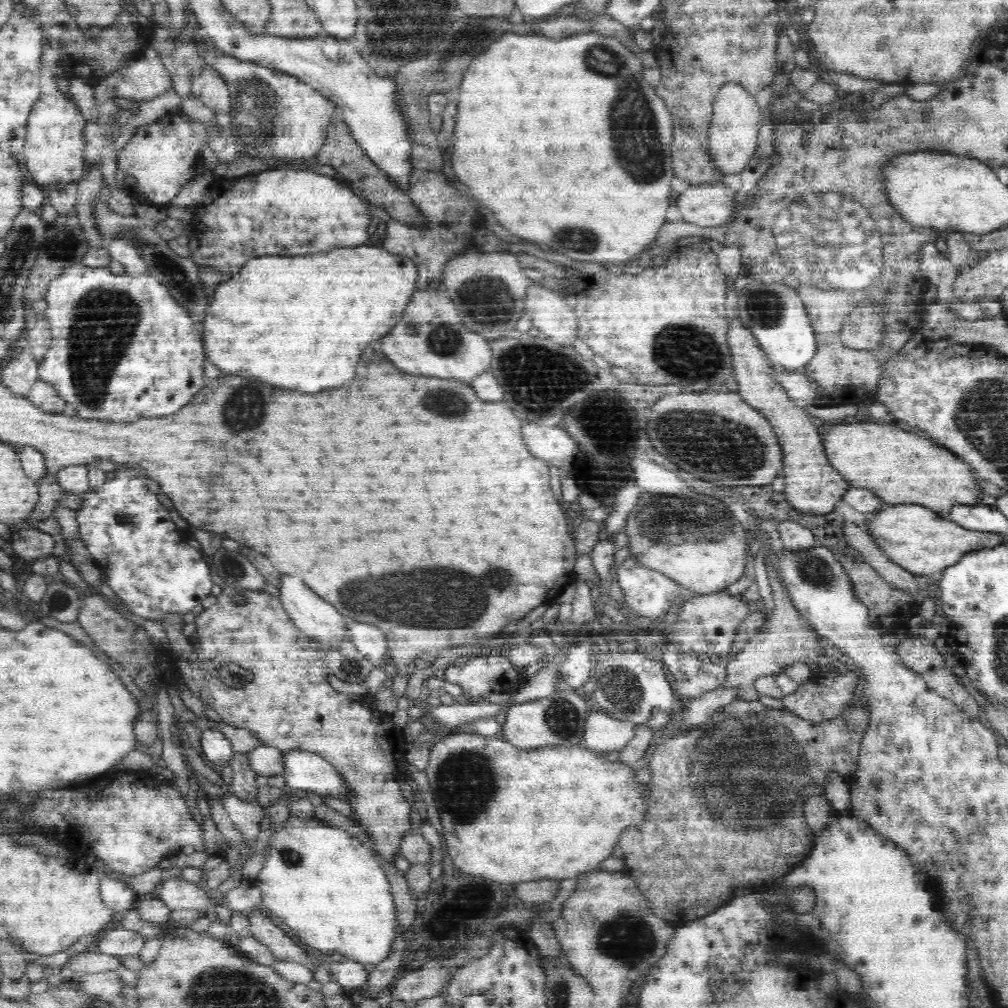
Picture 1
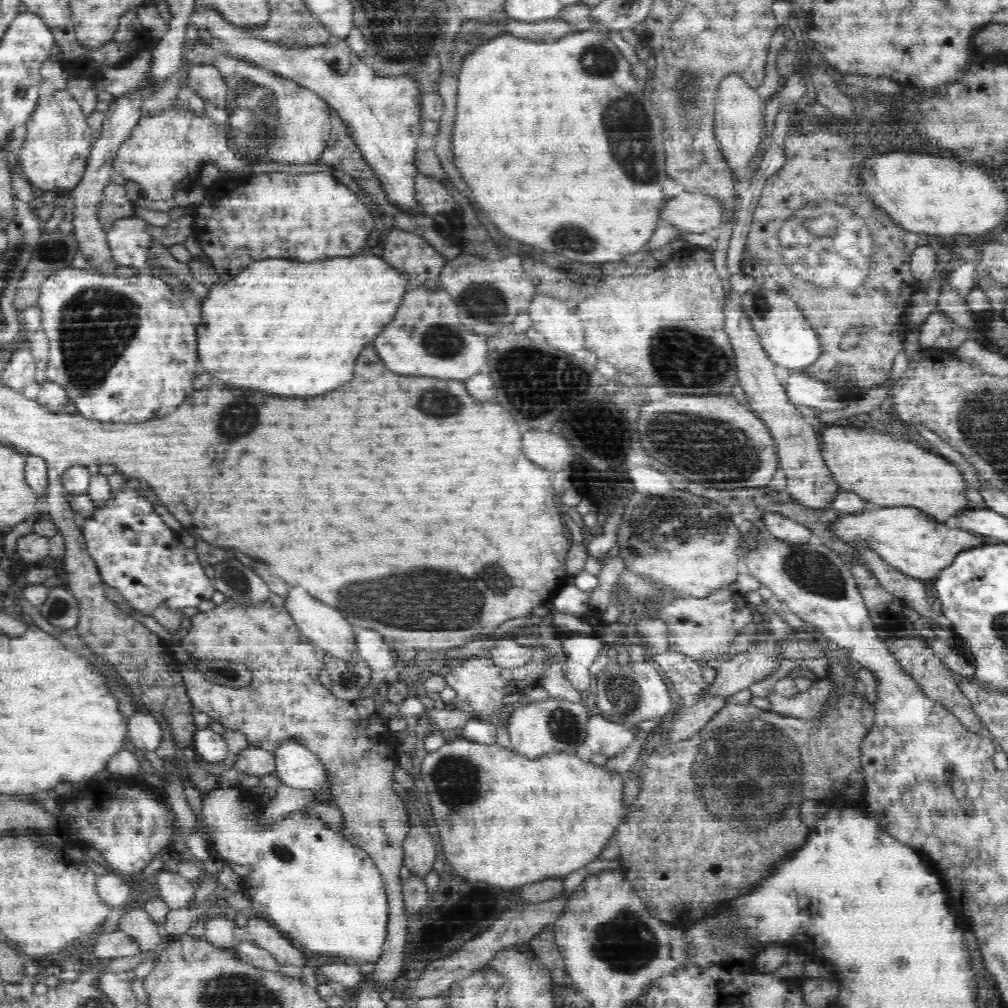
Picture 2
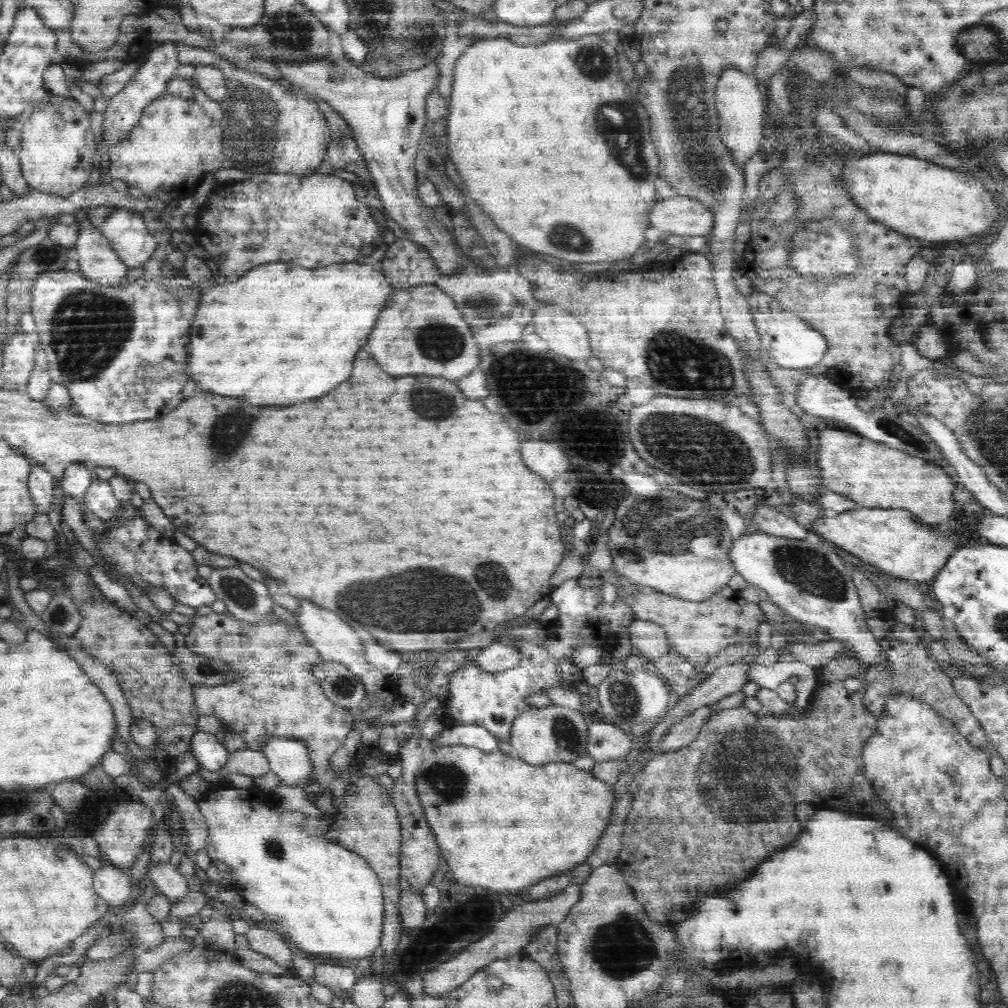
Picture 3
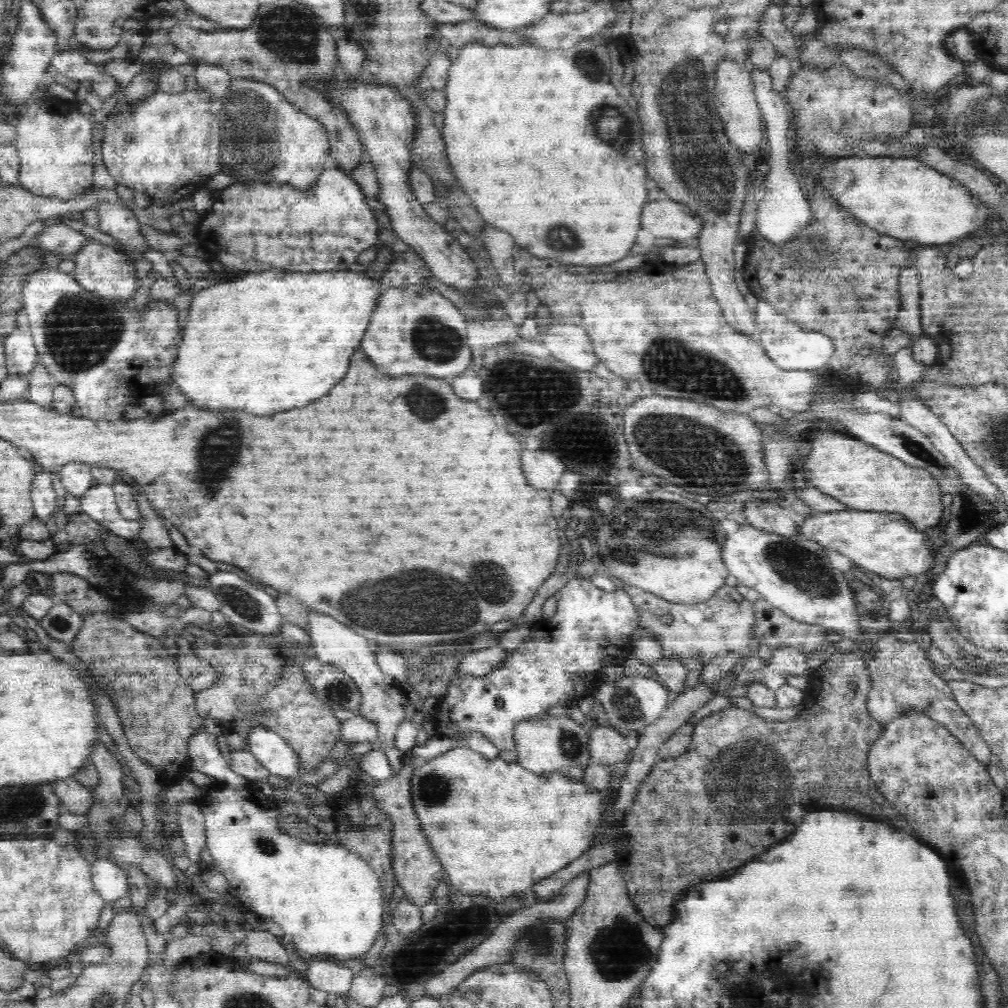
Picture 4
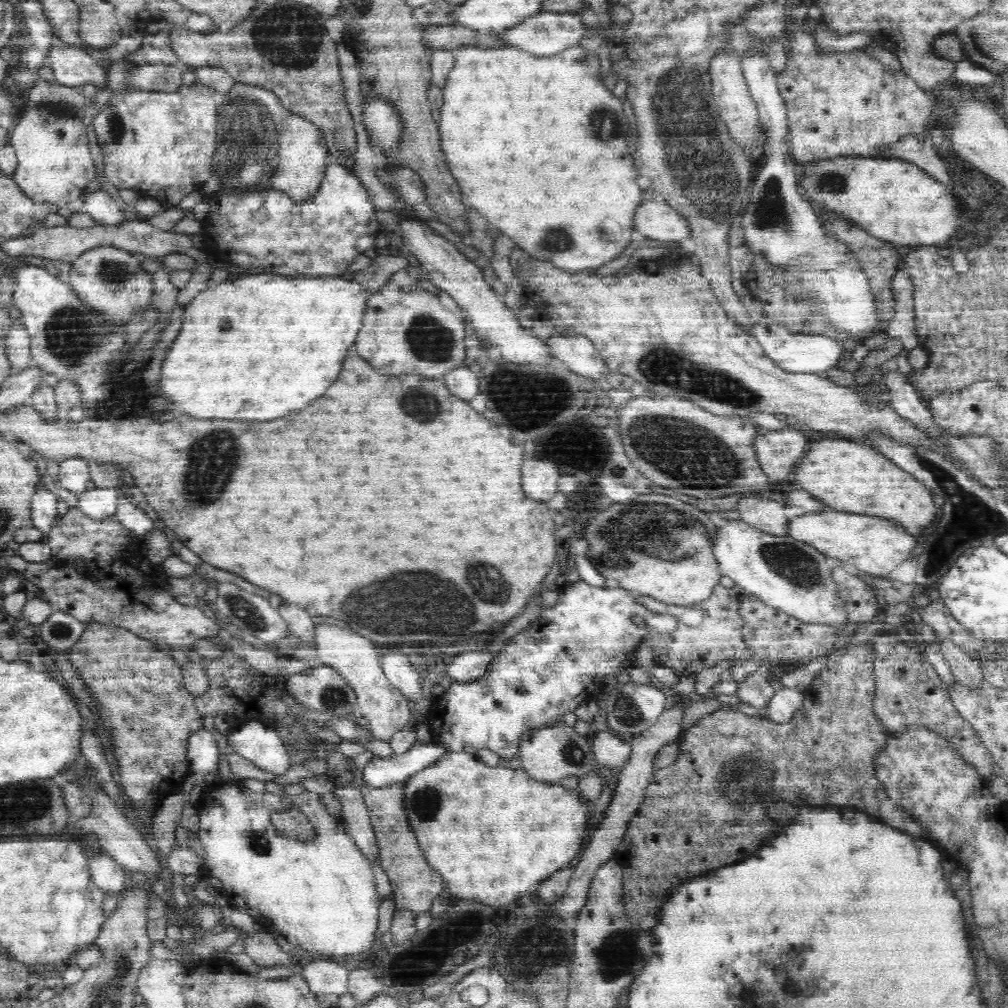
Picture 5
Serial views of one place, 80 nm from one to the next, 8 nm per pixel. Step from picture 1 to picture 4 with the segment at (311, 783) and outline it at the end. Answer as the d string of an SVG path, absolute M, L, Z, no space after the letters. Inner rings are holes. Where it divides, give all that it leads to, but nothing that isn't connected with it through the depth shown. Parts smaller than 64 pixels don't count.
M254 728L245 738L245 748L270 774L294 777L302 767L299 754L278 734L266 728Z

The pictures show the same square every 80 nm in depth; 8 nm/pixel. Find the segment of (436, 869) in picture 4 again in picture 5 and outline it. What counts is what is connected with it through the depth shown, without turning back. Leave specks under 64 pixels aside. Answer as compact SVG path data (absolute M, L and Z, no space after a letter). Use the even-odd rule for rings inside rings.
M396 782L394 786L386 788L372 788L365 783L360 786L362 798L370 815L370 825L374 831L374 837L378 846L378 859L390 885L396 910L407 908L418 916L420 912L430 911L434 900L442 894L444 881L438 872L431 869L426 859L422 857L422 851L418 847L418 839L412 833L408 825L408 815L404 811L403 786L405 782Z

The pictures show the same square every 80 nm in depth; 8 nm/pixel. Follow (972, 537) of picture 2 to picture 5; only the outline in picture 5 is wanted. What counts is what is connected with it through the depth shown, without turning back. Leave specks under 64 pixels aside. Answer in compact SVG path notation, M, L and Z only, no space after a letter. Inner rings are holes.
M832 509L798 515L788 522L787 535L794 540L807 542L822 554L838 558L844 564L852 564L862 574L874 574L876 577L884 578L908 557L914 556L912 549L917 541L917 536L908 534L895 519L838 512Z

